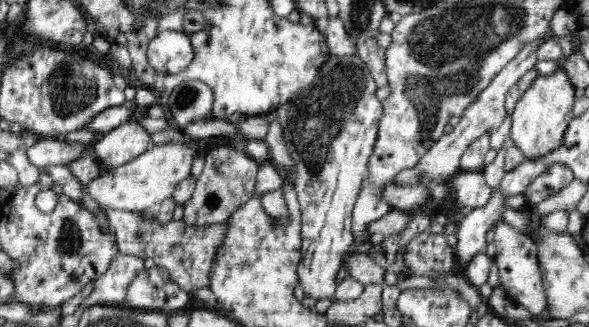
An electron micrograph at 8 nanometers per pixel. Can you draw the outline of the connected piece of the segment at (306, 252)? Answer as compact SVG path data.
M357 53L344 57L330 54L312 84L275 111L287 151L296 163L292 182L302 219L298 283L305 295L316 301L332 299L345 254L367 253L374 245L354 238L351 217L384 113L377 91L370 70Z

